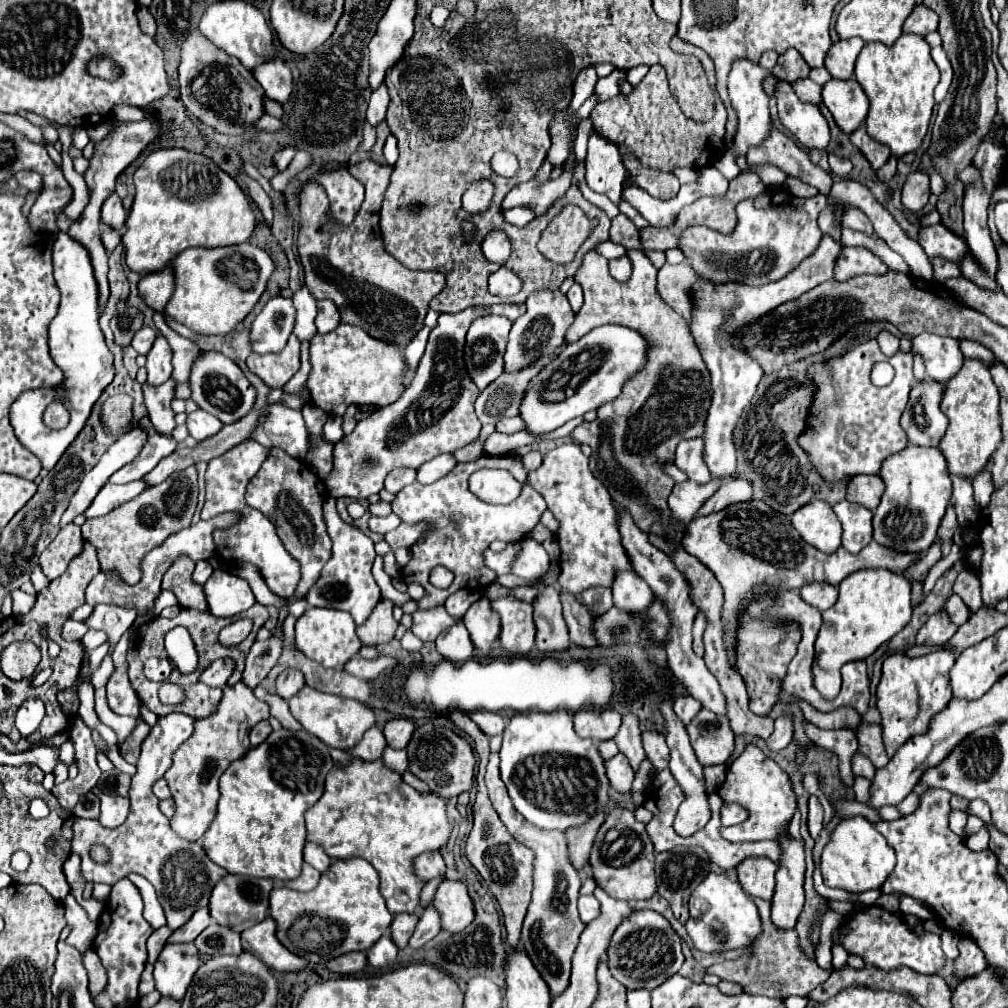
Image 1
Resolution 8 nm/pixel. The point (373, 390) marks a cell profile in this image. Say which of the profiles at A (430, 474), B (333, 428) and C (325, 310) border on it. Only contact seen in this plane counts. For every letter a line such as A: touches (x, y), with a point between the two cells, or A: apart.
A: apart
B: touches (336, 415)
C: touches (328, 331)

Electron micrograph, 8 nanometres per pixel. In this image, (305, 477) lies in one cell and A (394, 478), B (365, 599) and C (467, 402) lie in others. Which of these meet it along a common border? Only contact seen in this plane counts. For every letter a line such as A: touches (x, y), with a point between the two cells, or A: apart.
A: apart
B: touches (330, 545)
C: touches (325, 488)

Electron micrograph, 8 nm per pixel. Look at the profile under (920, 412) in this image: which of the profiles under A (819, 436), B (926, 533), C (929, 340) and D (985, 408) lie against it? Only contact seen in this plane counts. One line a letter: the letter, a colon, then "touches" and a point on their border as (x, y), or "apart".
A: touches (903, 412)
B: touches (922, 446)
C: touches (935, 380)
D: touches (945, 415)

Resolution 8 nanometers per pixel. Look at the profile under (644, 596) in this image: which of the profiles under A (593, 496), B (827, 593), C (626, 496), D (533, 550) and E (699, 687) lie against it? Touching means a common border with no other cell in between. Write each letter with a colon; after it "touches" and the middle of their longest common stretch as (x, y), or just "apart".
A: touches (616, 572)
B: apart
C: apart
D: apart
E: touches (645, 581)

